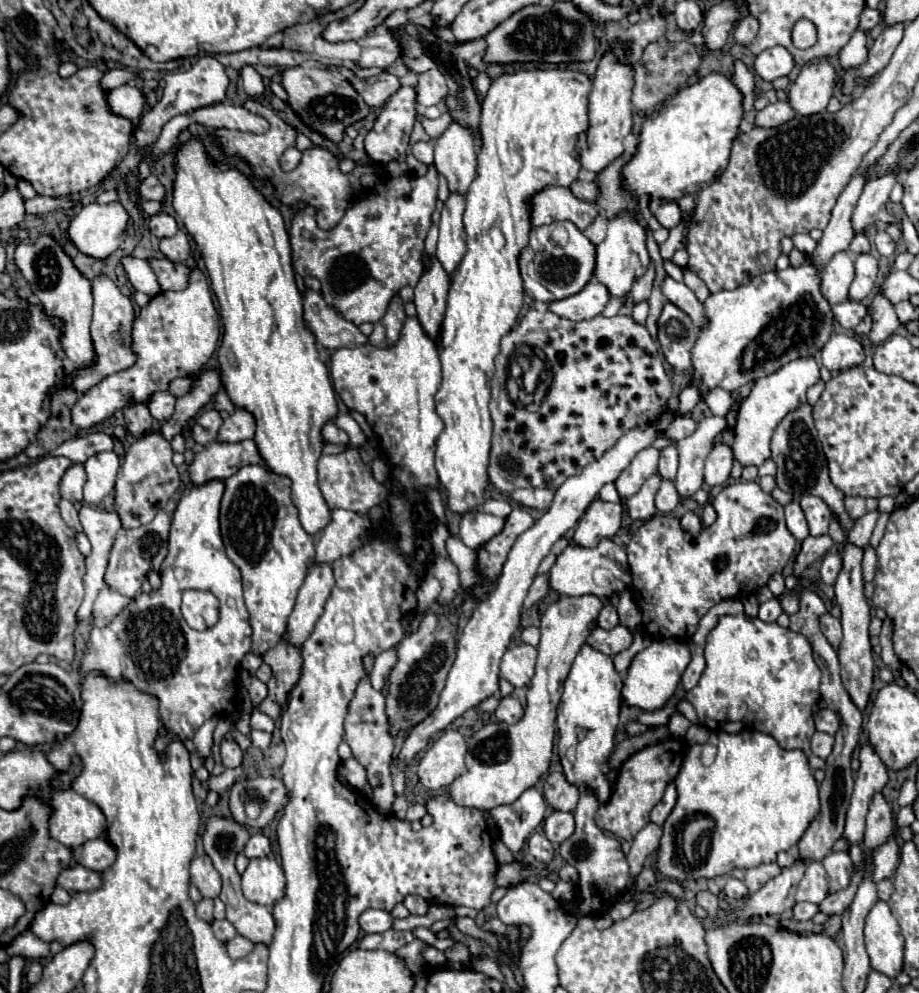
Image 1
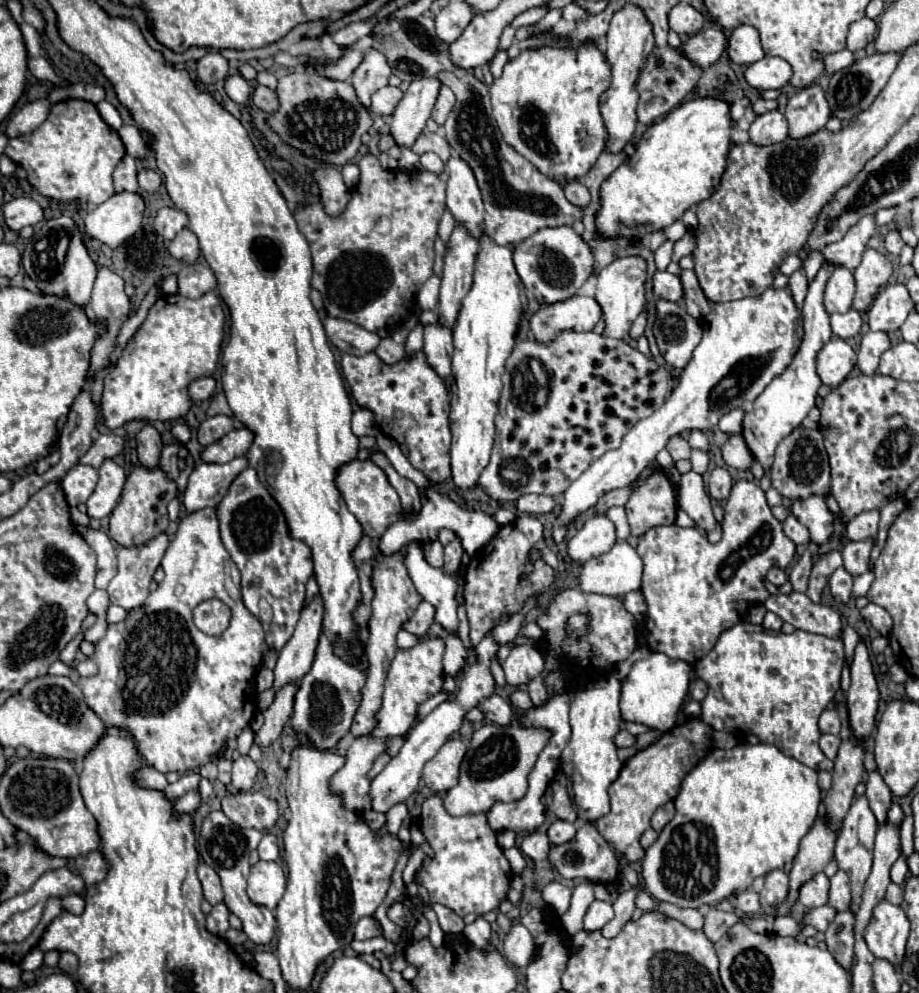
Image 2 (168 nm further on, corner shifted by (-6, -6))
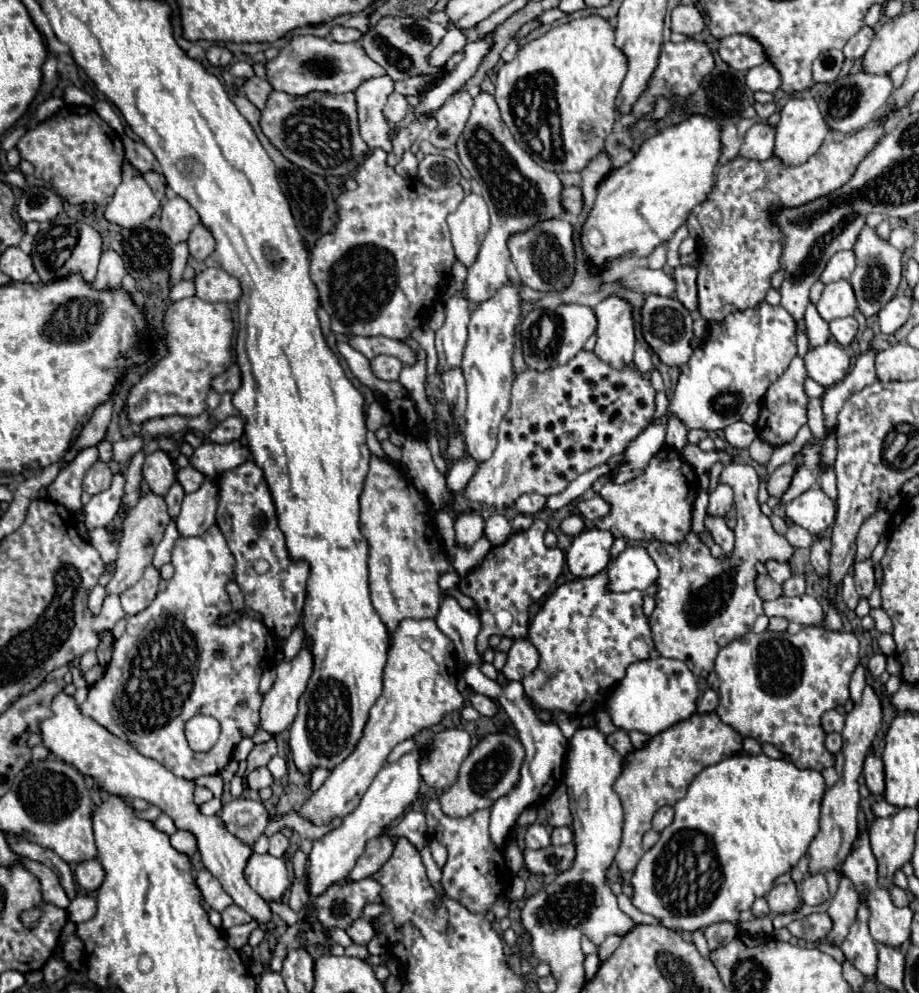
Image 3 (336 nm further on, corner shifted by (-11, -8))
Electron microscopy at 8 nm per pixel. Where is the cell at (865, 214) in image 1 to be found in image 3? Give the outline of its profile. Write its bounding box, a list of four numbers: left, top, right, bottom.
[821,250,855,284]

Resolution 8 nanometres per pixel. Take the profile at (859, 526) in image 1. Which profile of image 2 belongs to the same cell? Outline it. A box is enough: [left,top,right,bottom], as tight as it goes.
[842,538,872,576]

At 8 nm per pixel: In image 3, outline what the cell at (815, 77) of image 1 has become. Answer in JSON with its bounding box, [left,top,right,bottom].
[775,98,831,164]

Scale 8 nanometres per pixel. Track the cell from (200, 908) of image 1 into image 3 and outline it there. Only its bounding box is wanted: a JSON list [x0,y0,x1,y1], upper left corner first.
[221,906,251,930]

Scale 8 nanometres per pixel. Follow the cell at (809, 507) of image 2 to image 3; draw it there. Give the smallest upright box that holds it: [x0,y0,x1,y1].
[787,486,835,536]

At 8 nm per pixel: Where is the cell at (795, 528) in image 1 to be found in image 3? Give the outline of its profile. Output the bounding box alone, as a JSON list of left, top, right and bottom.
[785,524,815,548]

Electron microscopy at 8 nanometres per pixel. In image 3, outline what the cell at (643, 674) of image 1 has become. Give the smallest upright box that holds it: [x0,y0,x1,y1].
[607,656,699,736]

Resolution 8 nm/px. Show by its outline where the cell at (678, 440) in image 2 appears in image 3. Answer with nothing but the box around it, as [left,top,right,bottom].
[667,418,687,452]

